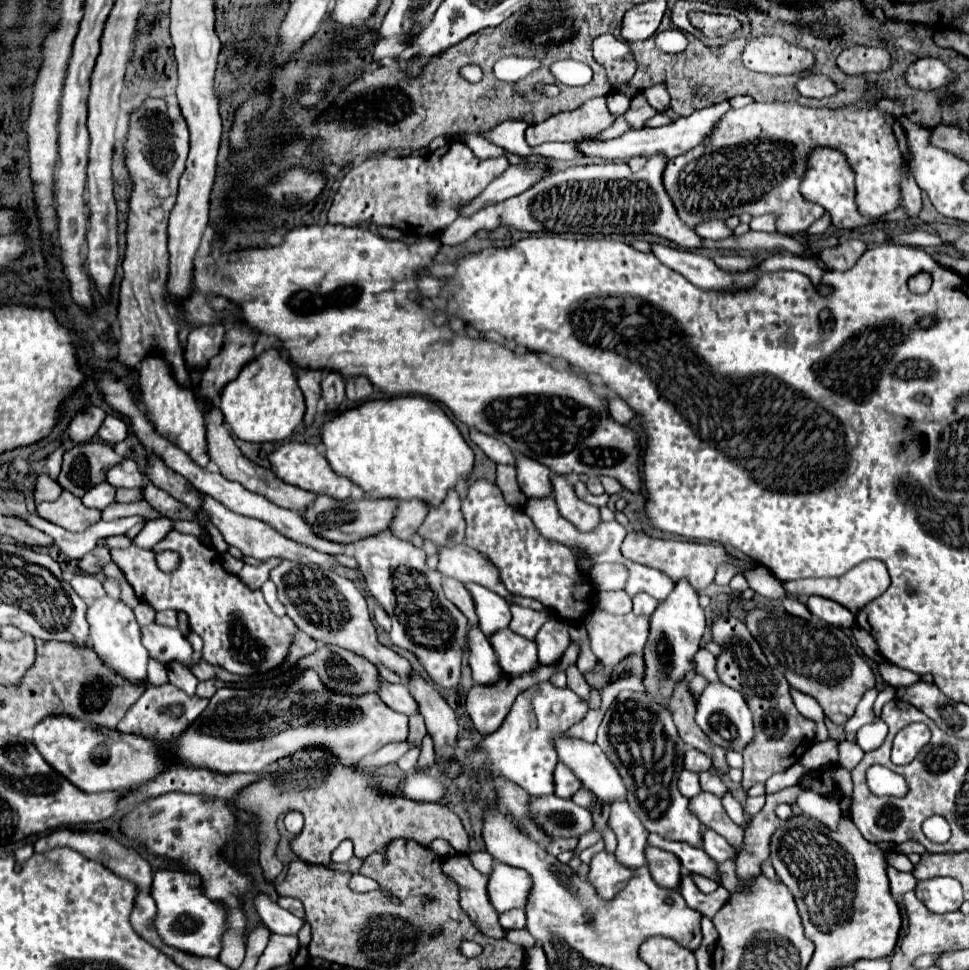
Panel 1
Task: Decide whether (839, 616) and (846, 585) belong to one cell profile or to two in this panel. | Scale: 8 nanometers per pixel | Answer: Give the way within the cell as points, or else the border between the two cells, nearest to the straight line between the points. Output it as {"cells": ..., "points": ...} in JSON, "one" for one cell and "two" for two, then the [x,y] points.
{"cells":"two","points":[[805,598],[812,595],[830,598],[842,604],[856,615]]}

